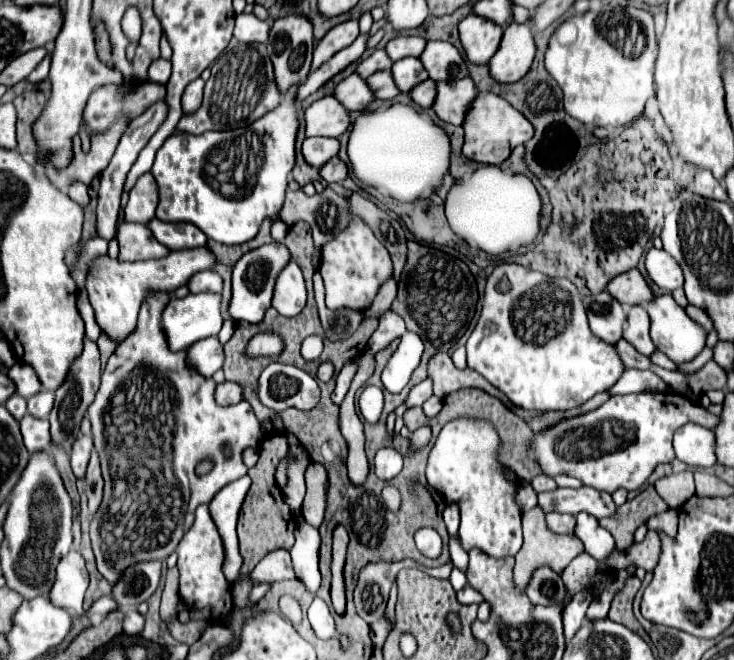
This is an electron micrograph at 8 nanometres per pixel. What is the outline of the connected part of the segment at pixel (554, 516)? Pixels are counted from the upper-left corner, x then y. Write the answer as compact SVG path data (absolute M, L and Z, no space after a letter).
M551 512L551 514L547 514L547 524L557 534L571 534L575 528L575 516Z

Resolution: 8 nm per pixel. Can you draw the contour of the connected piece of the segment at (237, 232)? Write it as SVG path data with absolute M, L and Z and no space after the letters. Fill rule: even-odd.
M299 84L291 86L291 88L283 94L283 100L281 100L281 104L279 104L275 110L267 112L265 116L261 116L259 120L255 120L255 122L249 124L247 128L241 128L241 130L237 128L237 130L227 130L227 132L205 132L205 134L199 134L199 136L195 136L195 134L185 134L185 132L175 132L175 134L171 134L171 136L165 140L165 144L159 148L159 152L157 152L157 156L155 156L155 164L153 164L153 168L151 168L151 172L153 172L153 176L155 176L157 184L159 184L159 206L157 206L157 216L159 216L159 220L163 220L163 222L183 222L183 220L185 220L185 222L193 222L193 224L195 224L199 230L203 230L211 240L221 242L221 244L243 244L243 242L253 240L253 238L257 236L257 232L259 232L263 220L275 218L275 216L279 214L279 208L283 206L283 196L285 196L287 184L289 184L287 176L289 176L289 172L291 172L293 166L295 166L295 140L297 140L297 132L299 132L297 88L299 88Z

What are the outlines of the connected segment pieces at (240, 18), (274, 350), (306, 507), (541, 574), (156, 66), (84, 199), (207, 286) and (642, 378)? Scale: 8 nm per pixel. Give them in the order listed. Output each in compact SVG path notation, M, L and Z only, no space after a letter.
M237 14L233 36L241 42L265 42L269 36L269 24L255 14Z
M257 332L247 348L245 348L245 356L247 356L247 350L249 352L269 352L265 354L267 358L273 358L273 356L279 356L279 352L283 352L285 344L283 344L283 336L279 336L279 332Z
M311 462L307 468L307 494L303 500L303 518L317 528L317 522L325 520L327 508L327 470L321 464Z
M537 568L533 580L527 588L527 596L535 606L565 606L571 602L571 596L557 572L551 568Z
M157 58L151 66L149 66L149 78L157 84L167 84L171 76L171 62L169 60L163 60L163 58Z
M73 184L73 186L69 188L69 198L71 198L71 200L75 200L77 204L81 204L83 208L91 202L89 192L87 192L87 186L85 186L85 184Z
M205 270L195 274L187 286L189 286L189 292L221 292L223 278L213 270Z
M625 370L621 380L609 390L615 394L631 394L631 392L659 392L665 390L665 382L653 374L651 370Z

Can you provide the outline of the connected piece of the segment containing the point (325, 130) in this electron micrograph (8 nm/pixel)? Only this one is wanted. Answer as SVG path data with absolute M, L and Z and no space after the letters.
M325 96L313 102L305 112L305 132L307 136L331 136L339 138L351 126L349 110L335 100L335 96Z

